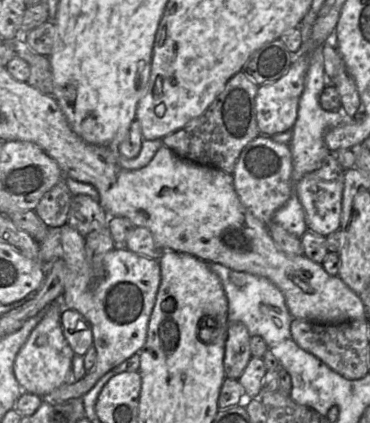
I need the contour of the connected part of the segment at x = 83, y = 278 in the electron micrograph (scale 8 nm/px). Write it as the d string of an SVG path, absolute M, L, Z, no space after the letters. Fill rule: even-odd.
M67 223L61 228L60 235L61 258L67 266L67 278L61 304L64 309L78 311L90 323L93 332L93 345L97 351L97 361L95 367L88 371L81 380L65 383L47 395L44 400L51 403L62 403L69 399L82 398L104 374L116 368L133 354L140 352L146 342L149 319L161 282L159 260L134 253L125 247L116 247L104 256L105 277L95 283L93 270L87 260L85 237Z

